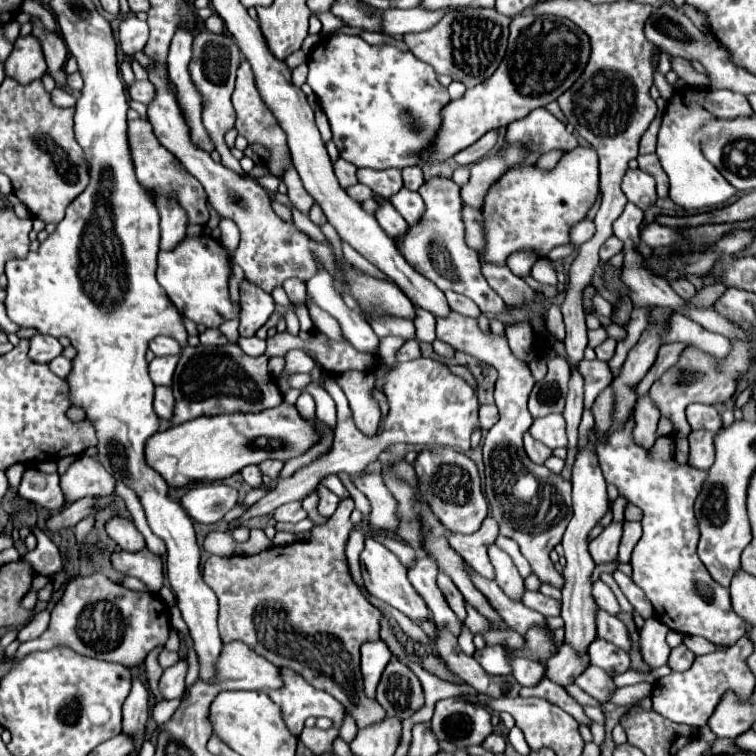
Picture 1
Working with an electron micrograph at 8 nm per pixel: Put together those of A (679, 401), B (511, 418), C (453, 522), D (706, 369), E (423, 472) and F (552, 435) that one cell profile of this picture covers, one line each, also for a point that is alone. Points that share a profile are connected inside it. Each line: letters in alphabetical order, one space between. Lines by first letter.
A D
B
C E
F

